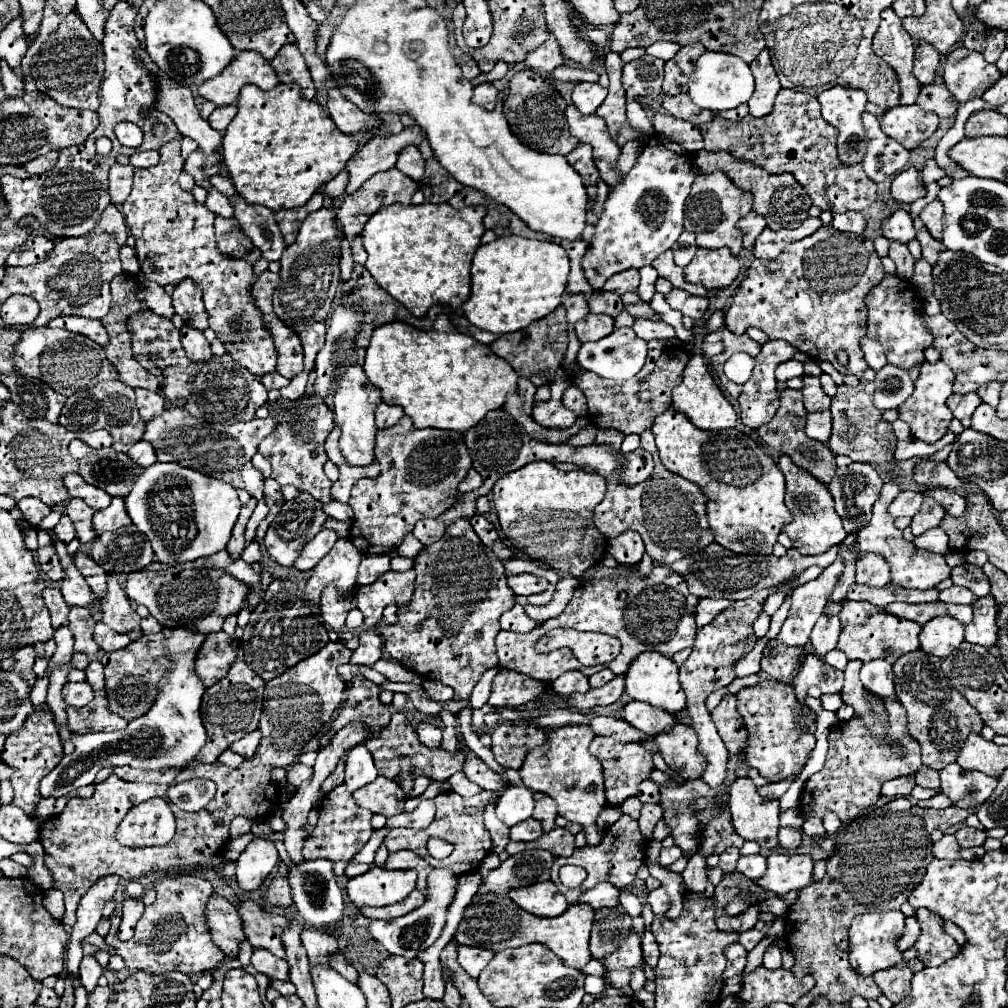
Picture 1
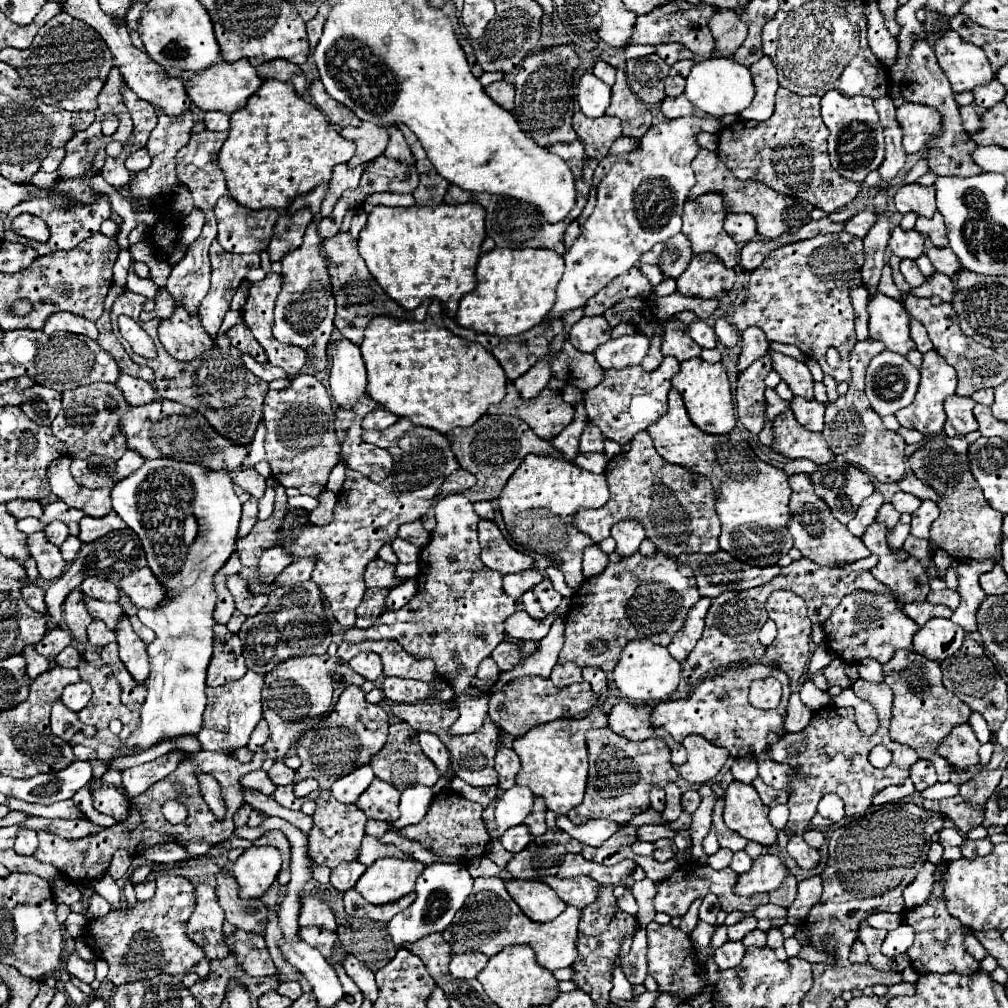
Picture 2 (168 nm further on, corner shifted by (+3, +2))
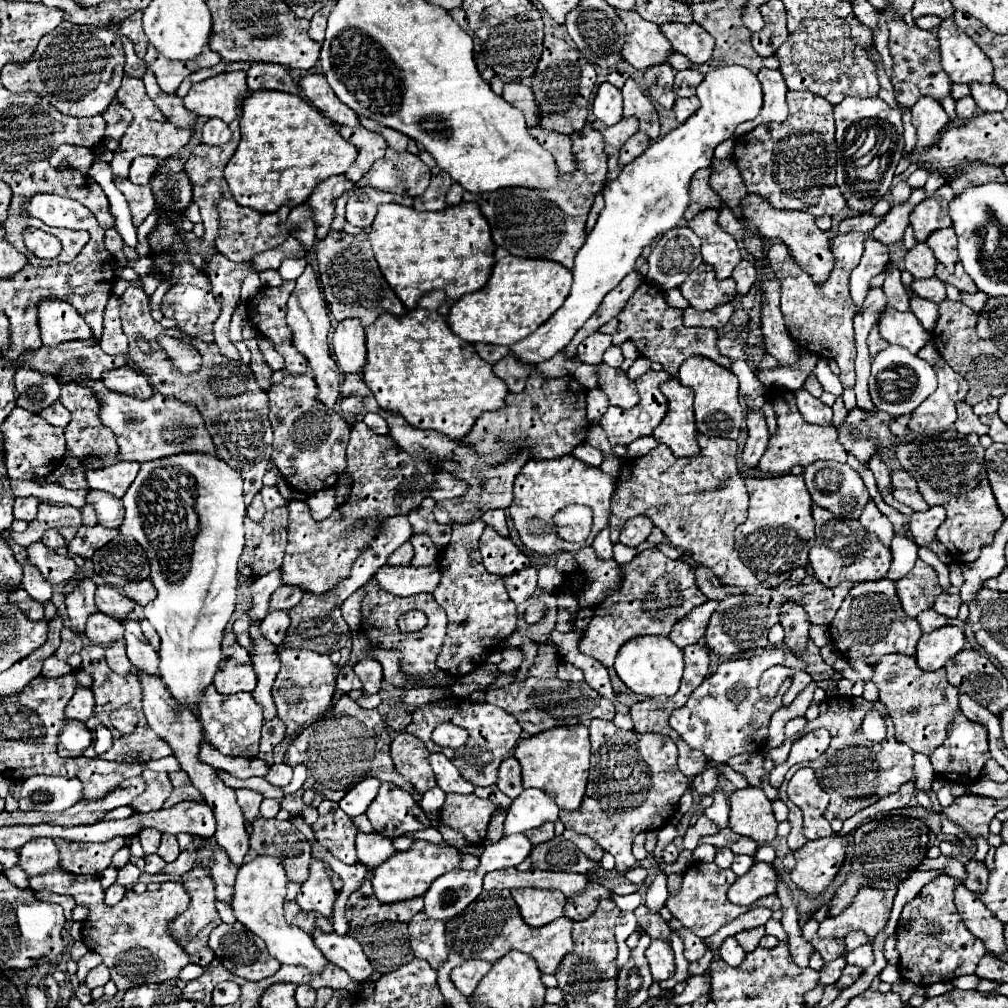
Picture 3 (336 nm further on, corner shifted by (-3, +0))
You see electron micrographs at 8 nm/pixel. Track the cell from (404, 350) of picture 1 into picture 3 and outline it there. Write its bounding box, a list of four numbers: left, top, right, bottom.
[363,291,507,439]

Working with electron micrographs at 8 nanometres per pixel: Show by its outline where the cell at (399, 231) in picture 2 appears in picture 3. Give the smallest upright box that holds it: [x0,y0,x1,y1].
[369,203,495,309]

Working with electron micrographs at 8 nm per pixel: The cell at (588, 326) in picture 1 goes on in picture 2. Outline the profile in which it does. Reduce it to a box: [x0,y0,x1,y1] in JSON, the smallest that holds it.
[571,317,611,353]

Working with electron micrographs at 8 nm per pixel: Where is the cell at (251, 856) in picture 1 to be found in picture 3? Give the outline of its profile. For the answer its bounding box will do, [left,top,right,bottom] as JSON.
[233,857,329,973]

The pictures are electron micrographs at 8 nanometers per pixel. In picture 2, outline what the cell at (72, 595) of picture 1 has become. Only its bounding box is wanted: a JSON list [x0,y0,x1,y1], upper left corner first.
[85,597,125,631]

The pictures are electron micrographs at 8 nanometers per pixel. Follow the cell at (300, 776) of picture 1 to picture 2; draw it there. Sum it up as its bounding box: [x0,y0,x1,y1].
[267,761,295,785]

